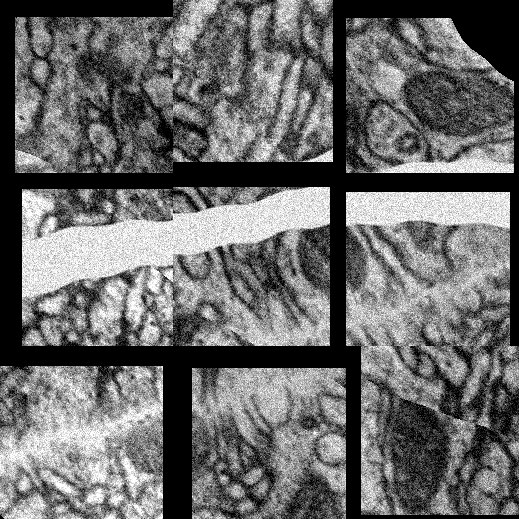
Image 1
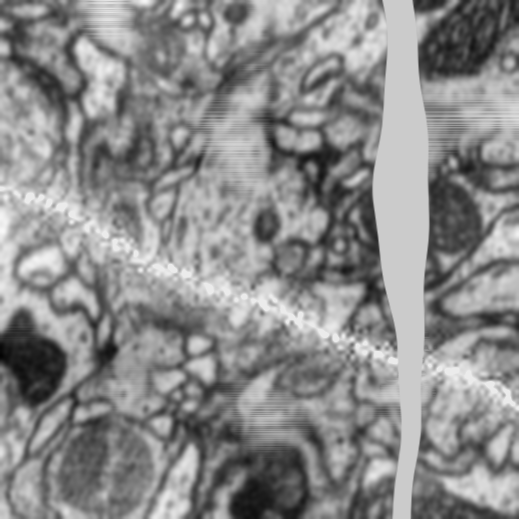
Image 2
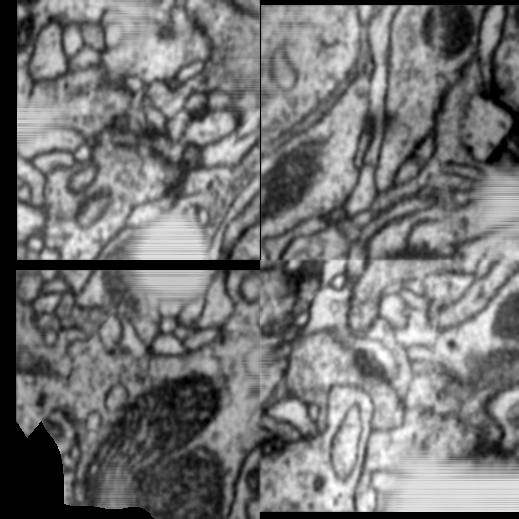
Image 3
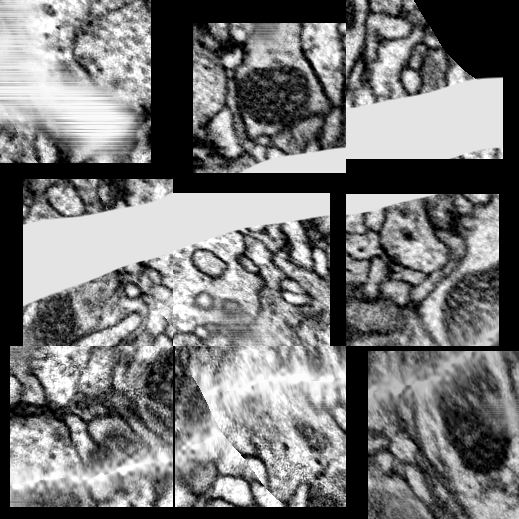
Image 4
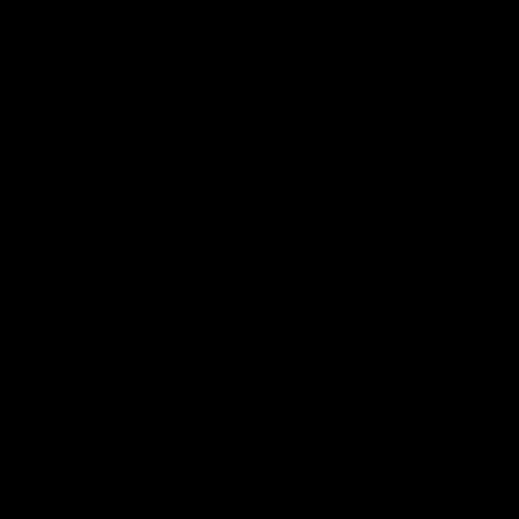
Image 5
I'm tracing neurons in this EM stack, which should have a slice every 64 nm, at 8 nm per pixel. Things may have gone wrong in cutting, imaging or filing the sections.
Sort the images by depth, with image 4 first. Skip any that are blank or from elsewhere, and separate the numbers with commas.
4, 2, 3, 1

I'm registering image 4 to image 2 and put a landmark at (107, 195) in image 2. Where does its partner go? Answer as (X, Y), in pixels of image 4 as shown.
(138, 402)

